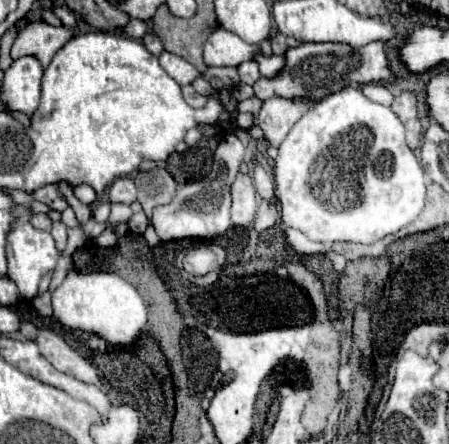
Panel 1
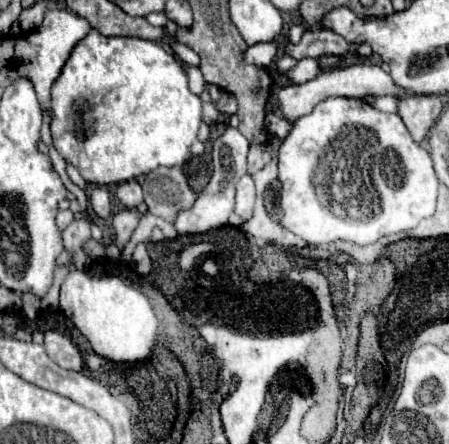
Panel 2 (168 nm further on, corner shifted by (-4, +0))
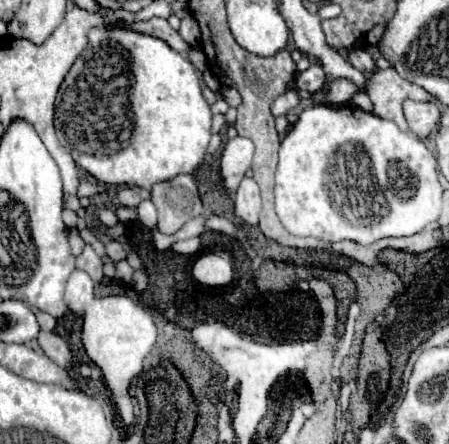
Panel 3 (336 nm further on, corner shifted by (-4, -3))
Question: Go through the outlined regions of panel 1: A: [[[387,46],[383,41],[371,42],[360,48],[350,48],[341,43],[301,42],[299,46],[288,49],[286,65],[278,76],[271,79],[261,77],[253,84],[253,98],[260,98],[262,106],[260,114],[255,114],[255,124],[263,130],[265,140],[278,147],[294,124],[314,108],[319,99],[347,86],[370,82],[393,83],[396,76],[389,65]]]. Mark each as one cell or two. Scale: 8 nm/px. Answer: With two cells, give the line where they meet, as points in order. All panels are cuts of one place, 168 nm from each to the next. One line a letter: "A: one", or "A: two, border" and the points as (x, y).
A: two, border (317, 101), (305, 95), (284, 97), (279, 94), (273, 94), (260, 102)

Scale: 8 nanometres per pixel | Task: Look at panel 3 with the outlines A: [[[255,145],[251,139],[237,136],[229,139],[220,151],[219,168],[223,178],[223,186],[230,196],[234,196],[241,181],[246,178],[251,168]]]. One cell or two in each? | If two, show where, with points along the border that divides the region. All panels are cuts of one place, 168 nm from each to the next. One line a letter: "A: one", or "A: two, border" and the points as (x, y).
A: one

